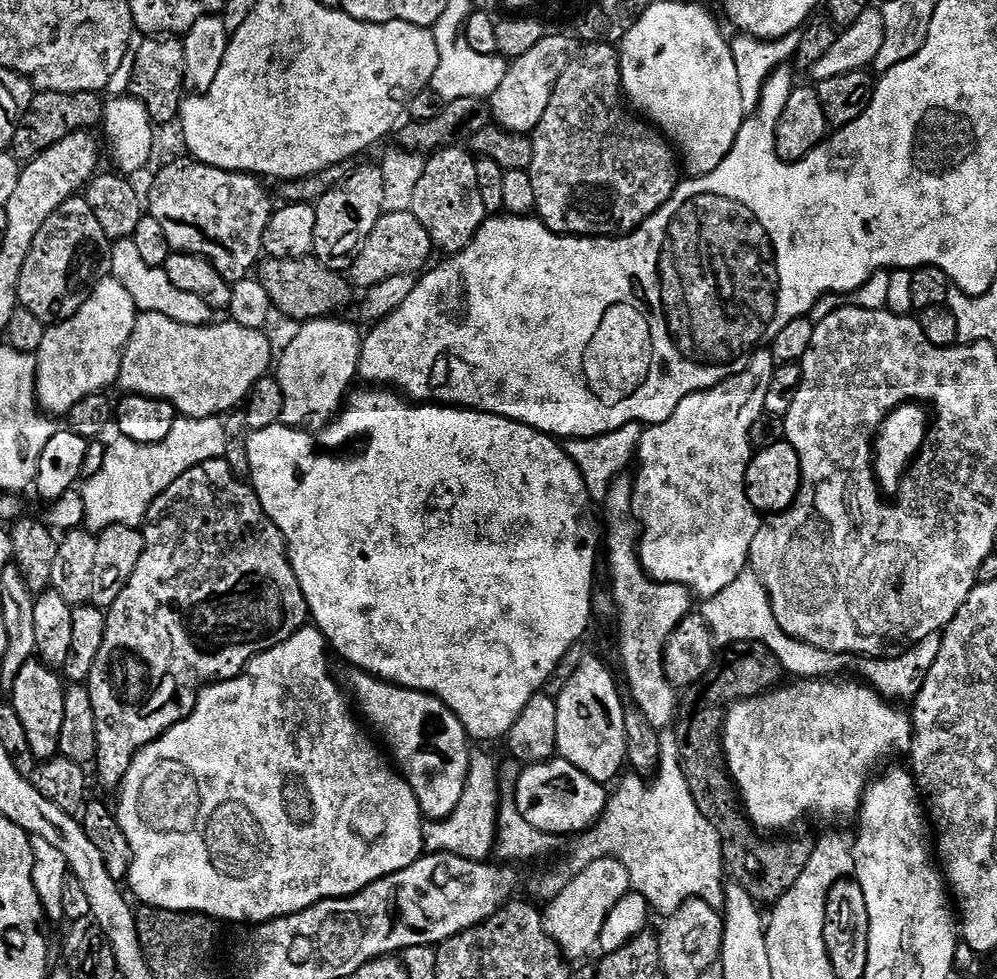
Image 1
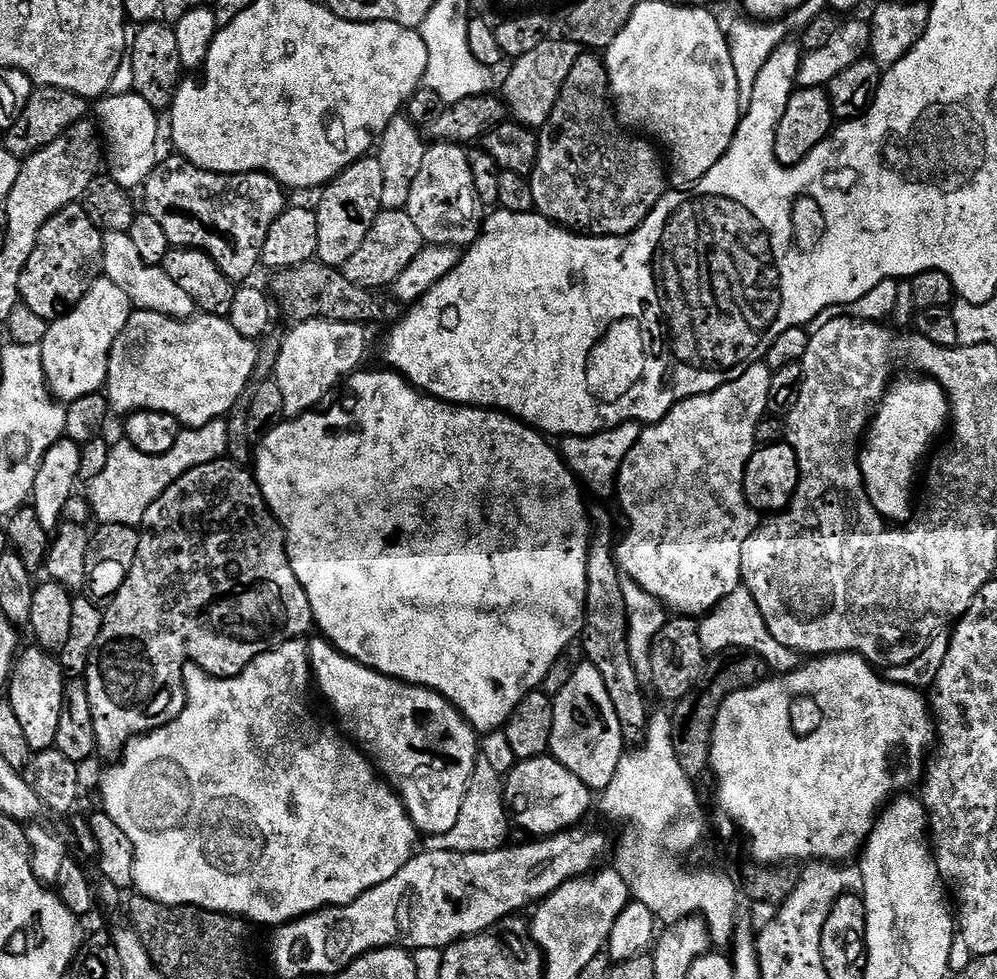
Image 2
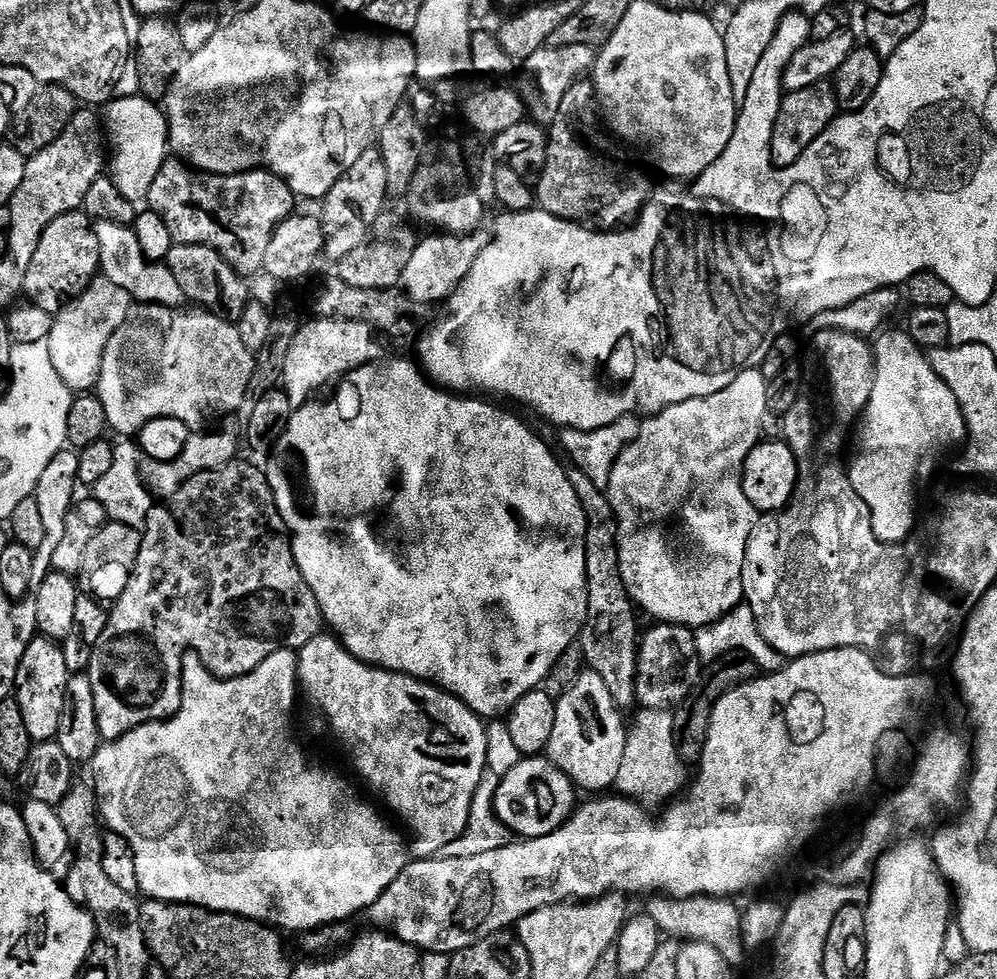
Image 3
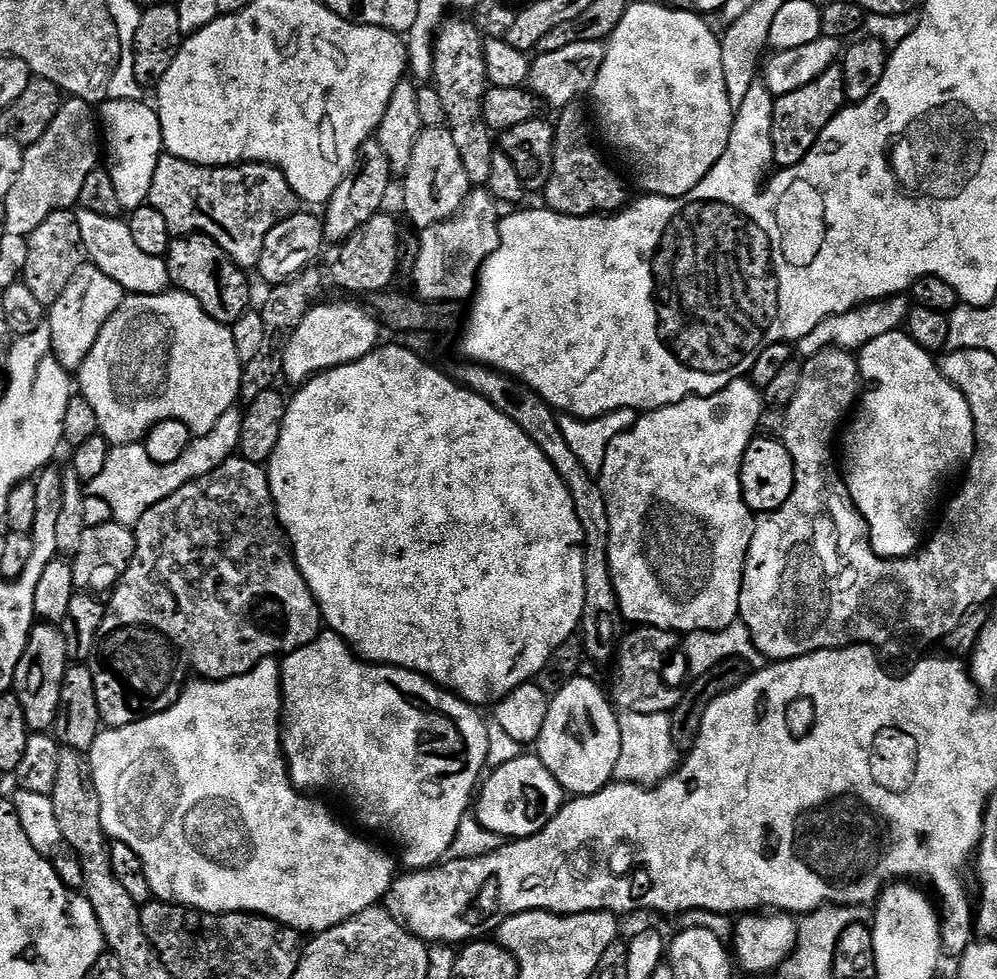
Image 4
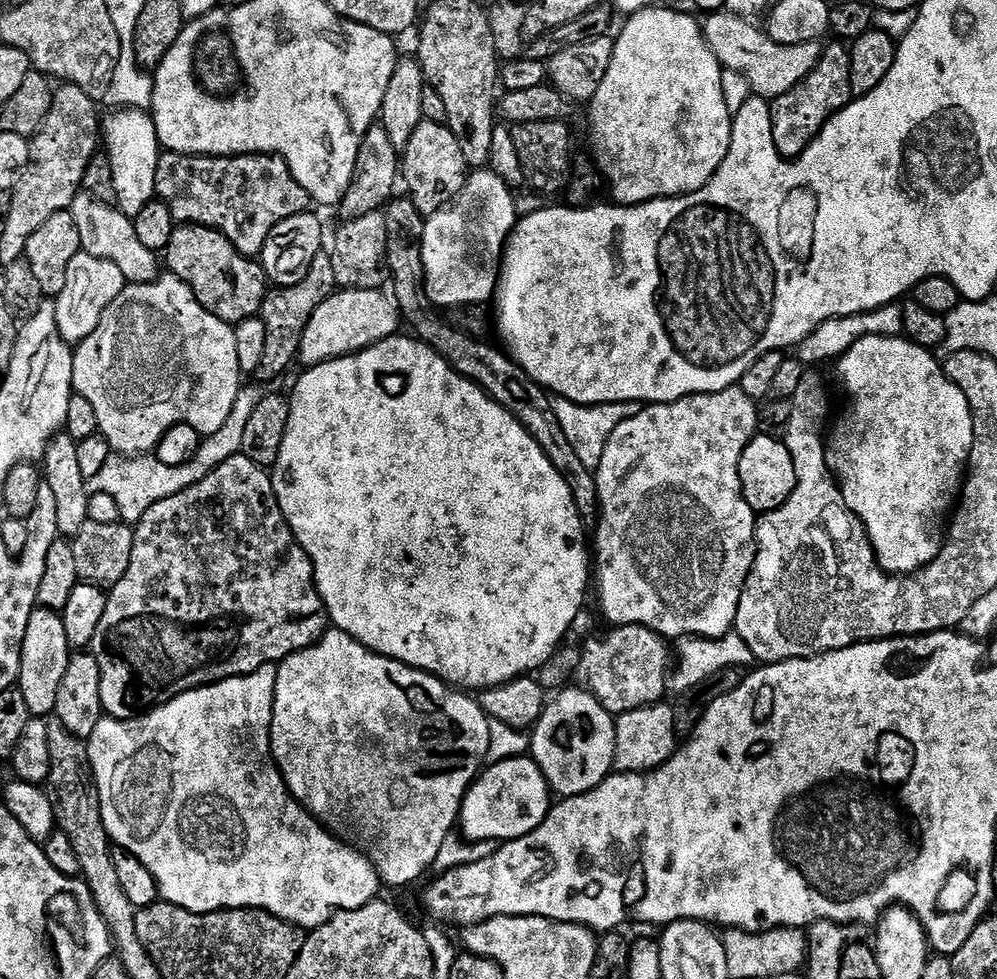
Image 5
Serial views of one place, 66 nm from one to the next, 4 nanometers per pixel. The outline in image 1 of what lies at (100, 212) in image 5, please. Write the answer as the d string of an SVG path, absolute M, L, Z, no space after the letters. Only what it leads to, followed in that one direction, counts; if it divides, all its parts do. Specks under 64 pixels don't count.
M132 239L118 240L112 245L112 271L111 279L122 282L126 286L126 294L134 298L137 309L140 312L153 312L162 314L174 322L182 322L186 326L202 326L211 324L214 320L214 309L206 306L202 298L194 294L186 294L186 290L178 290L170 278L166 278L163 268L151 268L146 266L146 261L138 255Z

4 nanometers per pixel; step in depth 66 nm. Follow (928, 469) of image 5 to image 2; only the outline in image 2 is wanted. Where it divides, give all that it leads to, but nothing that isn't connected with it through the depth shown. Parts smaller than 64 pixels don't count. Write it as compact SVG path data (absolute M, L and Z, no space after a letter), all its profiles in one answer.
M927 378L912 379L916 380L904 380L901 384L893 383L884 393L884 398L880 401L870 421L860 454L860 473L864 479L864 488L868 491L868 500L874 506L876 513L888 522L907 522L912 519L914 515L912 483L915 480L917 483L918 473L929 455L928 447L939 438L940 431L943 428L945 431L950 424L948 396L945 395L940 384Z

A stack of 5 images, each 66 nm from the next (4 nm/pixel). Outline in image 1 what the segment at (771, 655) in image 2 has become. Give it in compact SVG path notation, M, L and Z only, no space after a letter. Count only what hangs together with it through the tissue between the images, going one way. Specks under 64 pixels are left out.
M746 570L738 574L738 578L734 578L734 582L726 586L726 590L718 590L718 594L707 597L703 604L702 615L706 618L717 645L735 646L746 642L765 644L778 658L781 669L787 675L788 672L792 675L789 677L807 680L834 678L841 675L840 672L848 666L850 658L847 653L818 650L817 647L790 638L782 630L782 626L778 626L778 618L774 618L772 600L756 572Z

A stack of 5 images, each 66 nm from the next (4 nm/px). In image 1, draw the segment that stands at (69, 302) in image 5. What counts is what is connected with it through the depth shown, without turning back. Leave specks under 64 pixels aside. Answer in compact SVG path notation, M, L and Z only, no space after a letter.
M109 278L94 289L78 314L45 331L42 346L34 354L36 402L45 413L63 417L88 395L103 393L119 381L120 354L130 342L137 315L136 303L126 294L126 286Z

